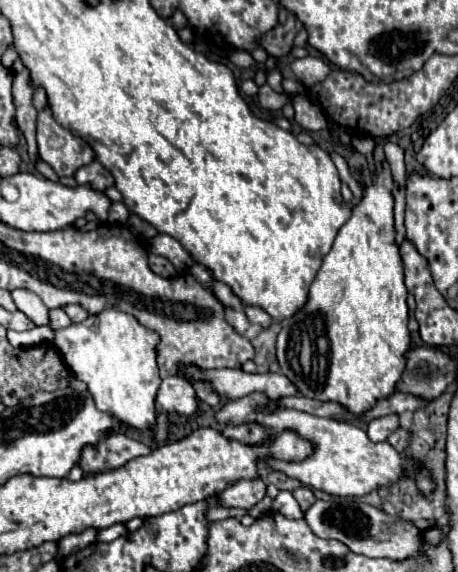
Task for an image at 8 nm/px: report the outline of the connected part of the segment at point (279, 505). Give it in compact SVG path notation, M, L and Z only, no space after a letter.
M278 492L278 496L272 500L272 510L290 519L300 519L304 516L292 492Z

